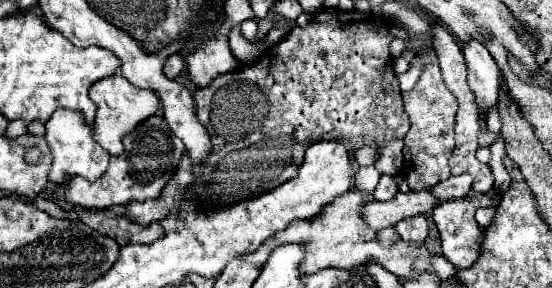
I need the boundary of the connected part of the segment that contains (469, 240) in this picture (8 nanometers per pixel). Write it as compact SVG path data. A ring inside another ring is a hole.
M489 191L489 193L475 193L471 199L453 199L449 203L441 203L439 207L433 209L431 217L437 223L437 229L441 233L441 245L443 245L443 255L459 269L467 269L471 267L483 253L483 237L485 237L485 229L479 227L479 223L475 221L475 211L479 207L495 207L501 201L501 195L497 191Z

